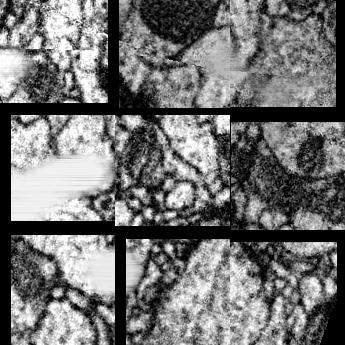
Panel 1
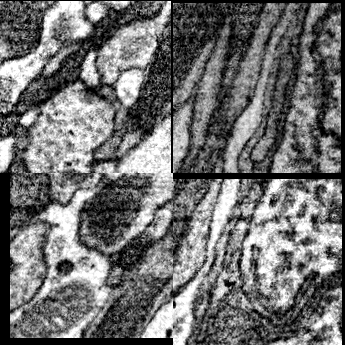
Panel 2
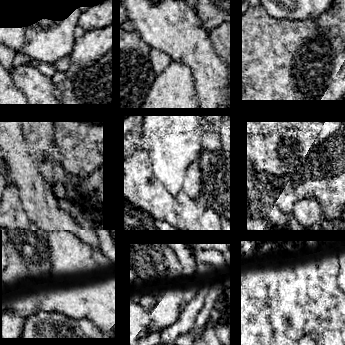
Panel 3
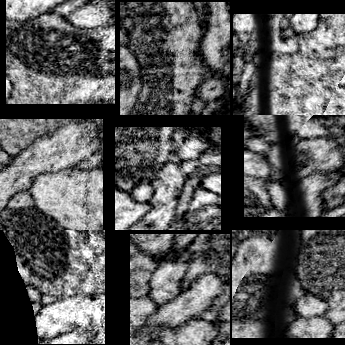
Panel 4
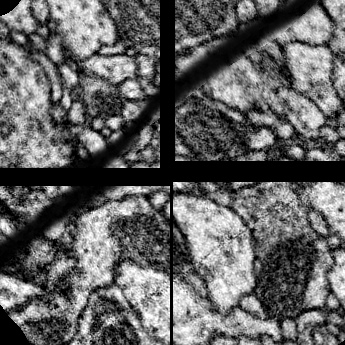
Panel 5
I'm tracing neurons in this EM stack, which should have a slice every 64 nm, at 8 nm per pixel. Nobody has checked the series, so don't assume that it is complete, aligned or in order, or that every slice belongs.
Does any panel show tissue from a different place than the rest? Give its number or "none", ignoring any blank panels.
2

